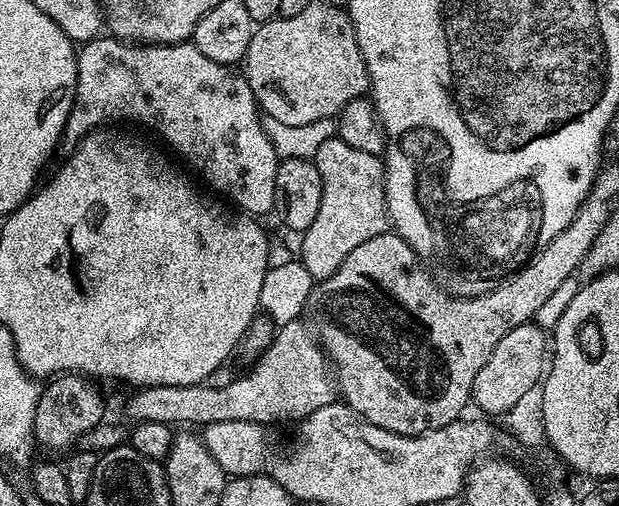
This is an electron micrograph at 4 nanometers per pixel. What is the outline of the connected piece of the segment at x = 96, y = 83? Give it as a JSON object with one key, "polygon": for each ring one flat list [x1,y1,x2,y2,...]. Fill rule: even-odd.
{"polygon":[[98,37,90,39,77,51,77,88,71,113,67,117,64,142,76,145,89,132,106,125,117,125,120,119,154,131,178,160,186,159,205,178,206,185,214,187,218,196,226,195,221,197,234,208,254,217,262,217,273,211,279,156,265,132,263,115,251,85,240,70,211,61,211,57,203,57,192,41,131,43,116,37]]}

